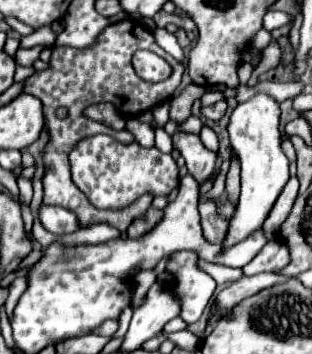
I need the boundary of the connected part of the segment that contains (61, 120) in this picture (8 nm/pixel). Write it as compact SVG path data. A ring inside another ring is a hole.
M124 19L120 23L108 25L90 47L84 47L84 49L54 47L52 55L50 55L50 67L46 71L36 71L32 77L28 77L24 81L22 93L34 95L42 101L44 127L50 133L50 141L44 149L44 179L56 181L58 199L66 199L66 209L74 211L82 225L90 225L96 219L102 219L102 223L108 223L116 229L126 229L130 225L130 219L134 219L134 215L136 215L136 205L128 205L124 209L96 209L94 205L90 205L86 195L82 195L82 191L78 191L78 187L74 187L74 181L70 179L68 153L76 147L78 141L82 141L90 135L96 135L96 133L106 133L120 143L134 141L134 137L130 133L114 131L102 123L94 123L92 119L86 119L82 115L82 111L92 103L108 101L116 109L120 109L122 115L140 115L144 111L154 109L156 105L168 101L176 93L182 73L184 73L182 63L178 63L172 55L164 53L156 45L154 35L144 25L136 23L134 19ZM140 49L154 51L162 59L166 59L172 67L172 75L158 83L150 83L150 81L144 81L142 77L138 77L132 67L132 57Z

